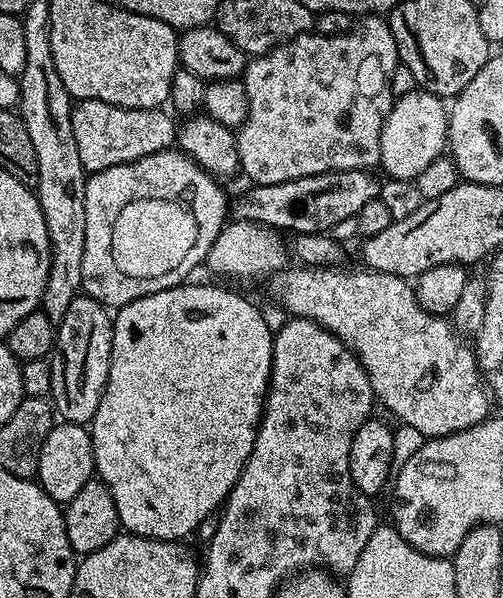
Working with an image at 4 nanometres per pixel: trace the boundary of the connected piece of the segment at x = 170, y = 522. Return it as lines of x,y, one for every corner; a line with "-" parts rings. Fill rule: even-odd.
183,283
152,295
144,295
121,306
113,314
114,334
106,389
102,393
100,407
96,407
94,420
88,426
94,444
94,467
97,476
112,491
121,528
135,537
154,537
157,541
177,542
182,539
178,537
188,536
201,521
208,520
210,516
211,520
229,497
236,479
240,479
246,461
252,455
258,425
262,422
262,406
266,404
266,390
270,387
274,333
268,329
263,310
230,289
221,289
218,285
190,284

